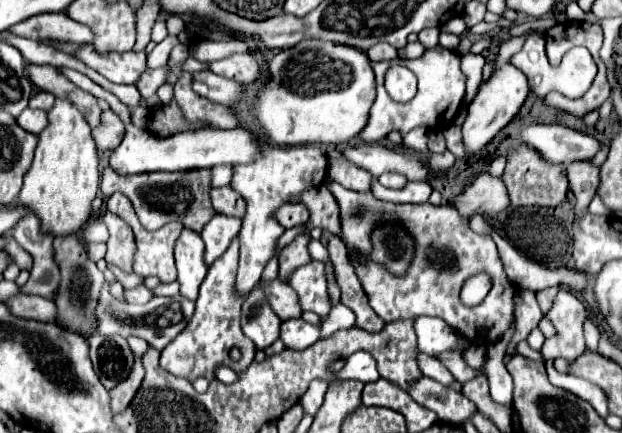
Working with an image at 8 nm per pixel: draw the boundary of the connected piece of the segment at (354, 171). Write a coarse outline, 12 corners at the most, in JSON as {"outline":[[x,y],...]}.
{"outline":[[330,160],[328,176],[348,190],[368,192],[372,176],[352,162]]}

